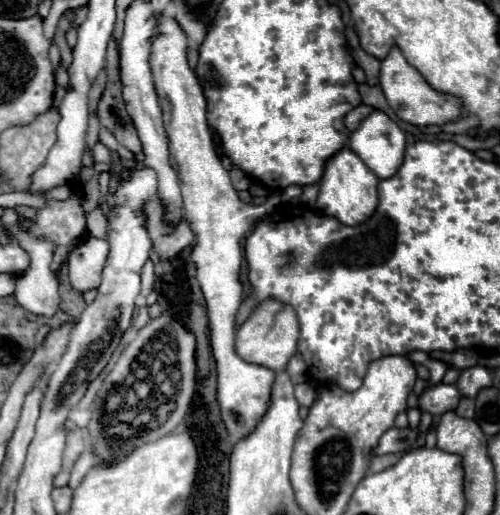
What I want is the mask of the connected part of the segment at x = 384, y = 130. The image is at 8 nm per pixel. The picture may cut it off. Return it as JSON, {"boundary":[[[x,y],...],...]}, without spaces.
{"boundary":[[[374,110],[350,136],[350,150],[380,178],[394,176],[404,158],[406,136],[384,112]]]}

